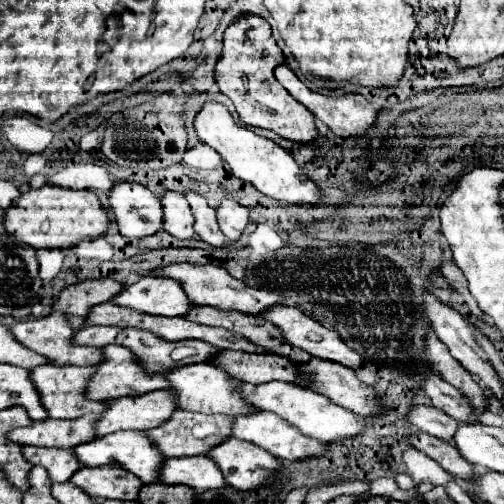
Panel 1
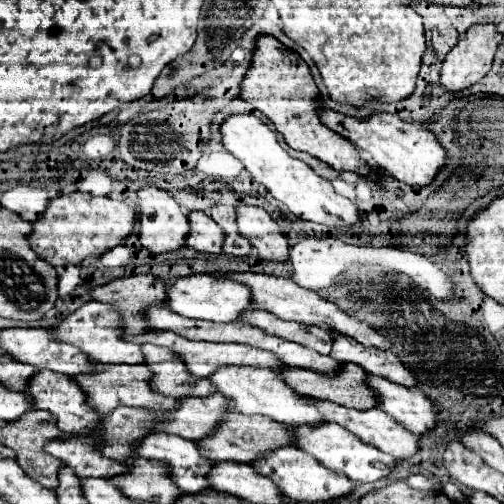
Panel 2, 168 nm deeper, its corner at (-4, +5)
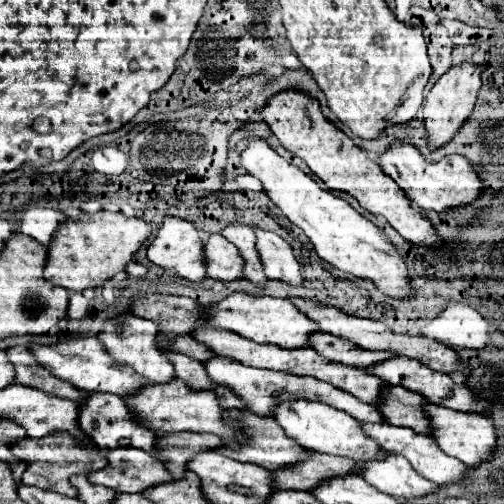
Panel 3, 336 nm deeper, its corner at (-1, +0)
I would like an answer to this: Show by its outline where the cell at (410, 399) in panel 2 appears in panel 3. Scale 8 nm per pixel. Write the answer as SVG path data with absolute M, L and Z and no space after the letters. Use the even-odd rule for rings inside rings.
M426 406L426 412L430 414L432 420L432 438L438 442L438 446L448 452L450 456L462 460L466 466L480 466L486 460L492 460L494 450L498 448L498 434L496 426L492 420L480 414L468 414L468 412L456 412L456 410L446 410L442 406Z

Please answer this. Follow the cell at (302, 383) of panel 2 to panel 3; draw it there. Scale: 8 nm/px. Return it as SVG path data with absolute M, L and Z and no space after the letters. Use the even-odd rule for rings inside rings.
M386 386L384 388L386 398L382 398L380 408L382 414L386 416L386 422L394 426L408 426L414 432L422 434L432 434L430 428L430 416L426 414L424 406L430 404L424 396L418 392L406 390L402 386Z

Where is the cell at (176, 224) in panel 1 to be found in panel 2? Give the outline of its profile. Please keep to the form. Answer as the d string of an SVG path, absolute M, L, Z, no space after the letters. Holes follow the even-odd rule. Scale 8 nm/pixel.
M191 211L189 213L189 239L187 245L195 247L197 251L209 251L209 253L221 253L225 231L203 211Z

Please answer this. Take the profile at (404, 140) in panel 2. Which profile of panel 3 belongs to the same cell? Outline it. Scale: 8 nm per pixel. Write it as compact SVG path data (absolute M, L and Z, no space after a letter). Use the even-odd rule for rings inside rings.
M396 142L392 148L380 154L380 166L394 182L400 184L406 196L422 210L434 210L434 212L456 210L460 206L472 204L486 190L476 168L464 156L458 154L446 156L438 164L430 164L414 146Z

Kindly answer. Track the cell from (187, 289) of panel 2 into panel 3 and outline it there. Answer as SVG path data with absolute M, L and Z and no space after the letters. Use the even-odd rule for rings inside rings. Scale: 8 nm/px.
M236 292L226 300L222 300L220 304L210 306L206 324L216 328L226 328L258 344L274 344L280 348L310 348L310 336L320 330L318 324L314 324L314 320L310 320L302 310L298 310L298 306L290 304L288 300L270 298L270 296L254 298L242 292Z

